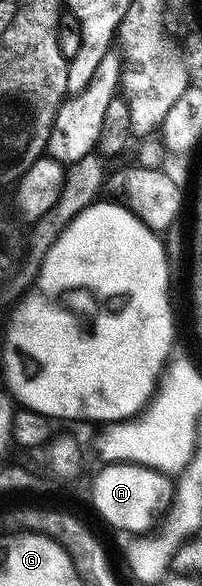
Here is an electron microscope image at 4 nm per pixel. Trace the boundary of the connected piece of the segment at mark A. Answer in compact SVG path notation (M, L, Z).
M107 463L102 466L96 477L93 477L94 494L91 501L97 505L97 514L100 518L112 524L115 531L124 529L127 533L143 533L146 529L154 530L160 524L161 518L171 508L173 496L173 481L168 474L159 473L144 465L124 465L122 463Z

